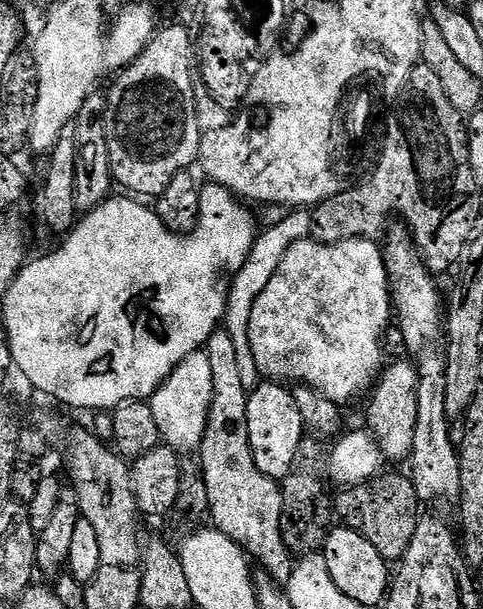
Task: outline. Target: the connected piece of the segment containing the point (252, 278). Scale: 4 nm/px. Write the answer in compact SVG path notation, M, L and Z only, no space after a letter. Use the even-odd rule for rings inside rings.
M297 206L286 212L289 213L278 224L271 225L266 232L264 229L258 235L243 270L239 270L239 274L234 276L233 285L229 287L229 301L225 307L223 328L231 334L231 342L235 342L235 354L239 357L239 374L243 377L243 386L249 393L255 391L257 385L263 380L259 366L255 366L255 354L251 354L251 342L249 341L249 322L255 298L259 298L267 282L271 282L283 254L287 254L289 247L297 240L306 239L314 229L313 213L308 207Z

